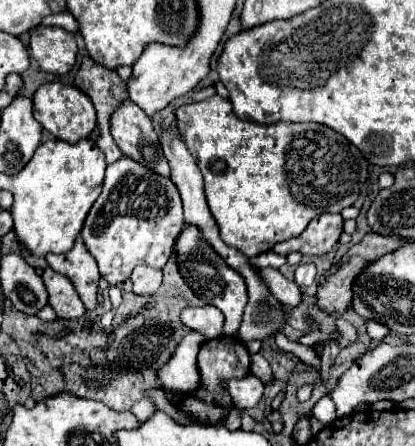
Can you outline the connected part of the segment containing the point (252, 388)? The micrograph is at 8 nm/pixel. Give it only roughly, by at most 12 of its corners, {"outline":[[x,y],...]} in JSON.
{"outline":[[253,375],[227,387],[237,409],[257,407],[263,383]]}

